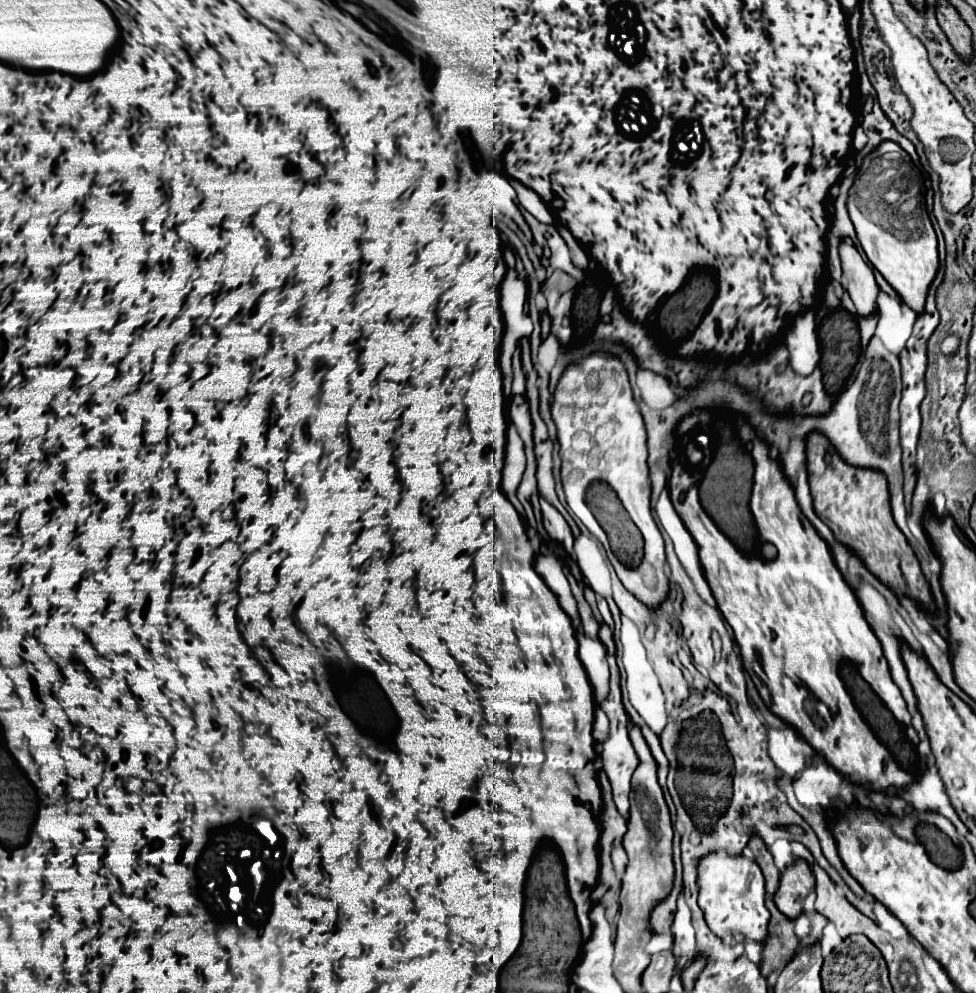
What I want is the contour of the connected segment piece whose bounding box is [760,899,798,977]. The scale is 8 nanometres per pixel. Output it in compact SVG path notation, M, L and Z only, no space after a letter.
M766 899L766 907L770 911L770 923L768 923L768 937L762 945L762 961L760 971L764 977L768 977L780 963L780 959L790 957L798 949L798 937L794 935L794 921L786 919L772 899Z

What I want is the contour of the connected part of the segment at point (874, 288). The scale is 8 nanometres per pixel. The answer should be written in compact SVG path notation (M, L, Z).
M850 239L840 241L840 261L842 261L842 275L844 279L848 279L846 291L850 293L858 313L872 315L876 311L878 285L872 269L864 263L862 255L858 253L858 249Z

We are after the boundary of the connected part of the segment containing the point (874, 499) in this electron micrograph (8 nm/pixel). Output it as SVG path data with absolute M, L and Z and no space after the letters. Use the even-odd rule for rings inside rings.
M818 431L806 439L806 459L814 511L832 529L836 541L860 555L866 567L894 593L904 593L920 605L932 605L920 563L902 531L894 525L886 475L880 469L848 465L830 439Z

